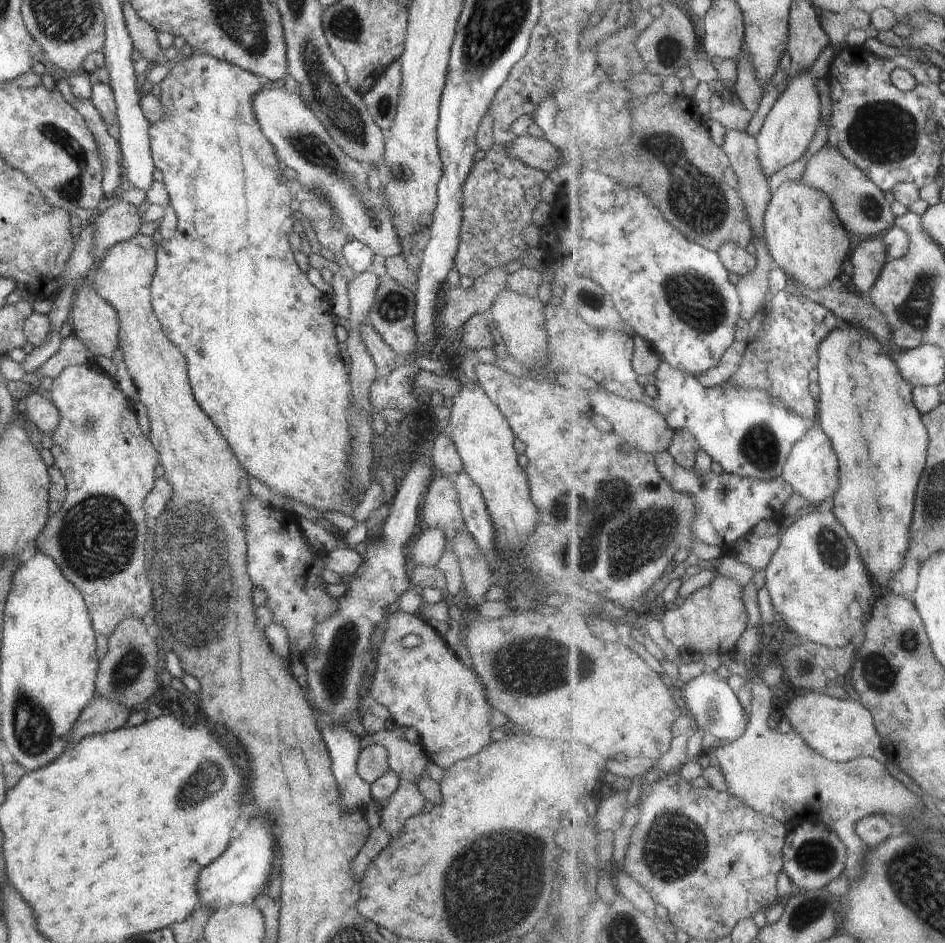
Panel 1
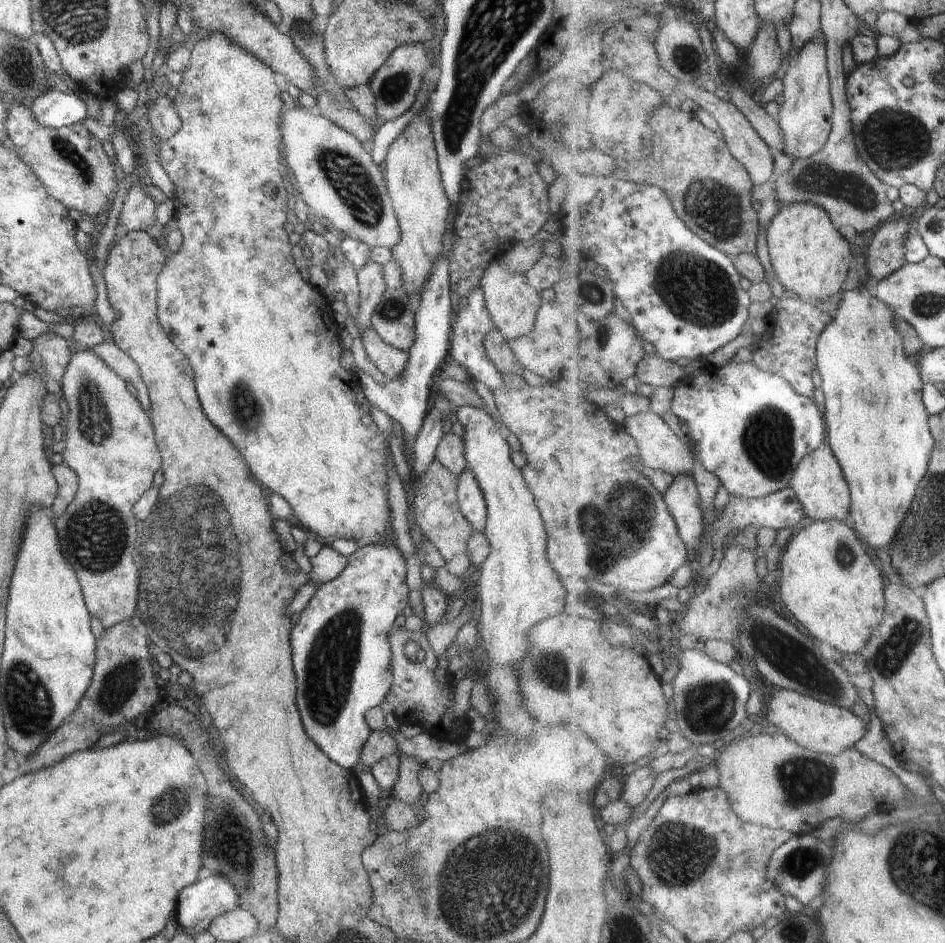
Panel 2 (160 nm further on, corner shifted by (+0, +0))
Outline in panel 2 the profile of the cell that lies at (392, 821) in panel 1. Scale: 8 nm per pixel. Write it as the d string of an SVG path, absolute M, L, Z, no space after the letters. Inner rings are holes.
M399 753L399 775L392 788L394 799L403 803L419 802L420 795L424 791L418 780L422 765L411 756Z

